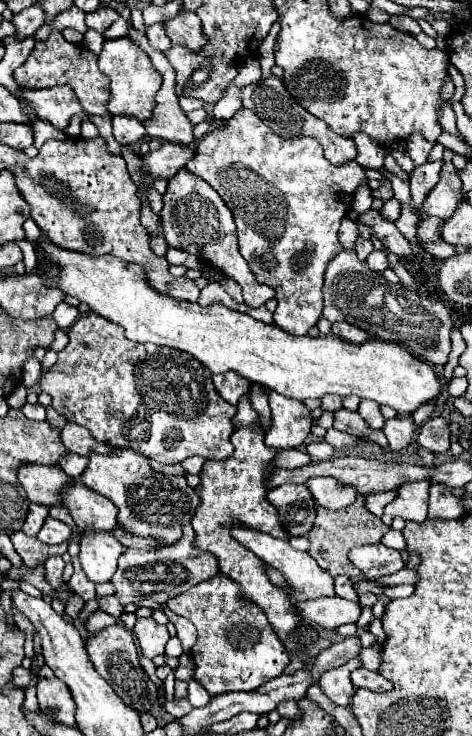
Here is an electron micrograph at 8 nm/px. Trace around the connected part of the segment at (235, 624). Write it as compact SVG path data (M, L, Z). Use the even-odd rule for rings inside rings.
M221 573L169 599L167 607L177 615L187 617L197 627L199 637L191 649L195 681L201 683L211 697L235 691L255 691L269 679L279 677L291 661L263 609L253 601L243 599L241 587Z

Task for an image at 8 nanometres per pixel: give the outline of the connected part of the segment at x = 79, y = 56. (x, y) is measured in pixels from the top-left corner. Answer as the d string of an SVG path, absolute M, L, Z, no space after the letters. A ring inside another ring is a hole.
M51 31L47 39L35 39L35 47L29 55L29 59L15 69L15 81L19 87L25 89L43 89L43 87L55 87L55 85L69 85L83 111L89 115L103 115L107 113L107 101L109 101L109 81L97 67L97 55L91 53L85 45L73 45L63 39L59 31Z

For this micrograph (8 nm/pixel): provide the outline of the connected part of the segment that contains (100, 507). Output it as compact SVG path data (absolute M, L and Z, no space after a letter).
M75 481L61 495L63 495L63 505L77 521L79 531L85 529L113 531L119 527L115 505L111 505L111 501L107 501L103 495L87 489L83 483Z

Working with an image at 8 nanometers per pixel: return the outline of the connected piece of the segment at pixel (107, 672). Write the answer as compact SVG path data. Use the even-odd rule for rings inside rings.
M121 623L113 627L105 627L85 639L85 649L97 669L97 673L115 689L115 693L135 711L149 713L151 707L157 703L157 689L153 681L147 677L143 667L139 665L137 649L131 631L127 631Z

